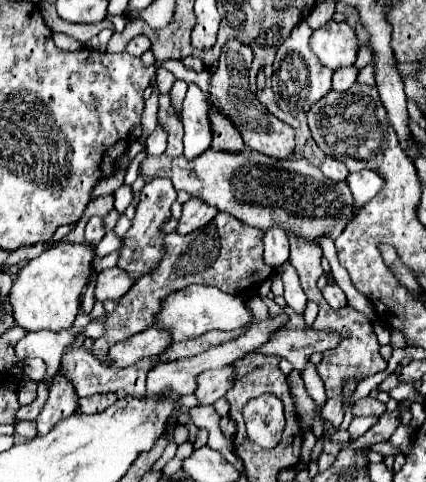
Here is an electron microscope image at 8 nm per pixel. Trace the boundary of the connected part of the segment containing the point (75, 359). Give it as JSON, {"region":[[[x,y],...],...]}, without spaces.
{"region":[[[83,346],[67,352],[63,358],[61,358],[61,366],[57,370],[55,376],[63,376],[63,378],[69,378],[69,382],[73,382],[73,388],[77,390],[79,396],[93,396],[93,394],[107,394],[107,392],[127,392],[131,396],[137,396],[137,398],[143,398],[145,396],[145,376],[147,372],[157,366],[159,362],[159,356],[149,356],[149,358],[143,358],[139,362],[135,362],[133,366],[129,368],[123,368],[123,370],[111,370],[107,366],[103,366],[101,362],[97,362],[97,358],[93,358],[93,354],[87,354],[87,350]]]}

